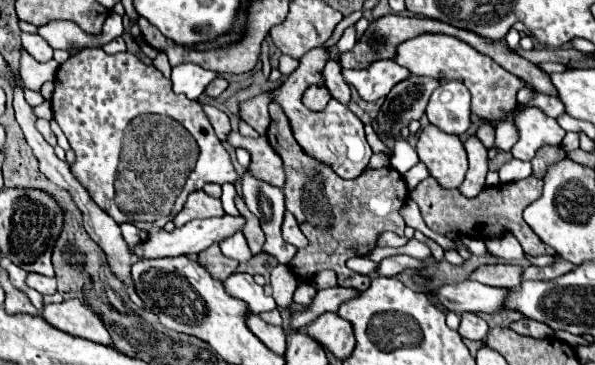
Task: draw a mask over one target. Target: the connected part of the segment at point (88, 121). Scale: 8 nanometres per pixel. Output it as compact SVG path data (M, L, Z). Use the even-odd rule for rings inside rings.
M85 48L79 54L71 56L57 70L51 106L53 118L57 120L59 128L69 140L69 146L75 152L75 162L69 164L73 176L89 192L91 200L119 224L125 222L125 214L121 214L121 210L117 210L117 204L113 202L113 178L120 161L121 134L125 132L125 126L133 118L137 118L137 114L169 114L169 118L177 118L177 122L181 122L181 126L185 126L185 130L189 130L189 134L193 134L193 138L197 140L197 166L193 174L189 174L185 190L181 190L177 202L173 204L173 218L181 212L187 196L201 190L207 182L219 186L227 182L237 184L239 176L231 164L231 156L215 136L215 130L205 116L203 106L197 100L173 94L171 80L167 80L155 66L143 64L129 52L109 56L101 48Z

